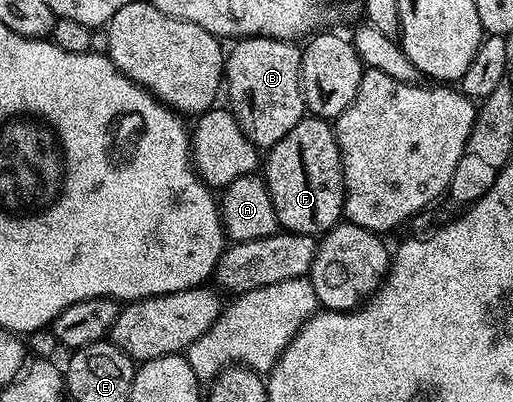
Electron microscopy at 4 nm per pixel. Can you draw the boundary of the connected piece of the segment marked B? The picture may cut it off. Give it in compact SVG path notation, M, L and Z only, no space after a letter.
M247 37L232 43L231 49L228 51L225 60L225 75L224 81L227 85L227 94L229 90L229 102L227 102L228 109L232 110L233 115L237 117L237 123L245 130L245 134L252 140L258 148L268 148L275 145L279 140L283 140L283 136L287 136L287 132L291 132L291 128L295 128L295 124L299 124L302 118L306 117L307 111L305 108L305 97L301 91L301 51L300 45L294 44L292 41L281 41L273 38L262 37Z

